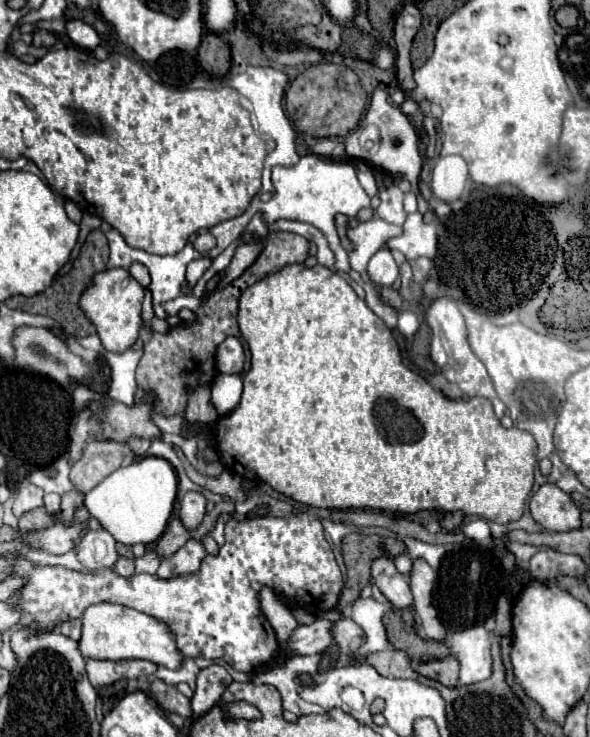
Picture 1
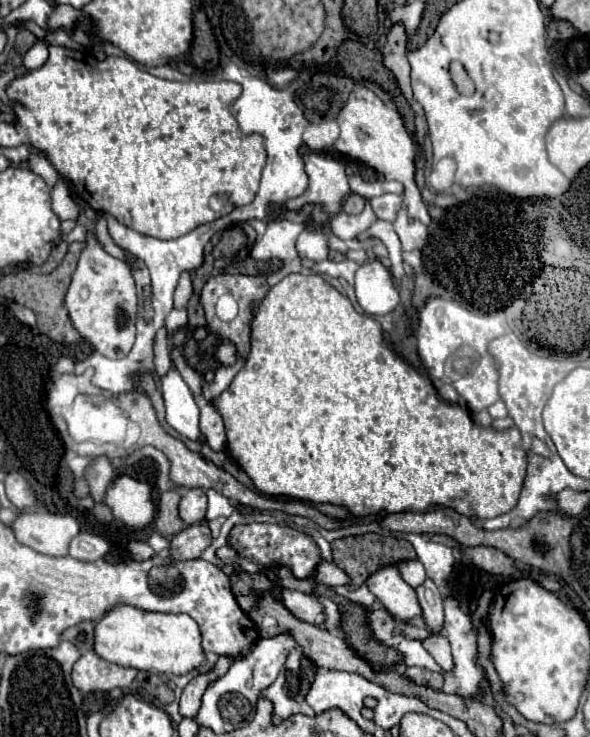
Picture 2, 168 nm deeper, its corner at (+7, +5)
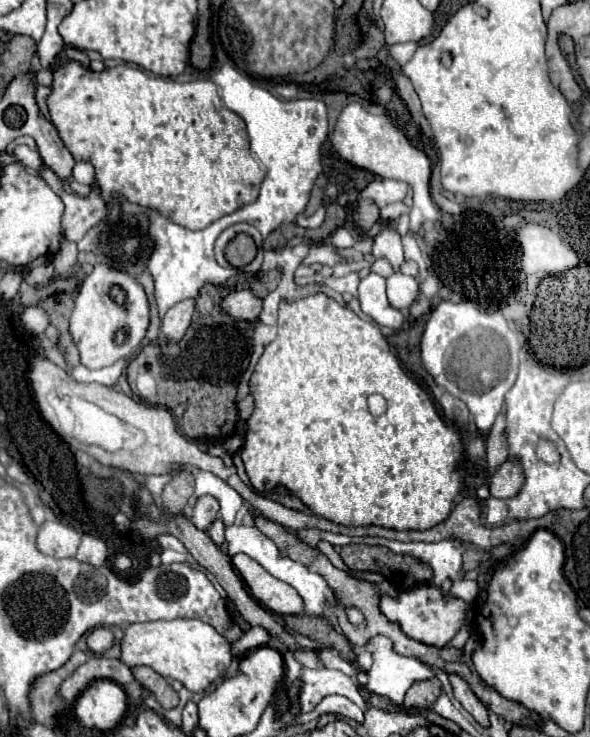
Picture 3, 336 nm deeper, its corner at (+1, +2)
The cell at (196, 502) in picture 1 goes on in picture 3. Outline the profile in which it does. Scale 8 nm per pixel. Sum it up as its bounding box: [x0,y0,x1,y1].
[191,496,219,530]

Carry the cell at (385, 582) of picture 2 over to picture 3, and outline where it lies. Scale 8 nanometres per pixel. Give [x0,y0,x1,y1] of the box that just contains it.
[381,586,471,648]

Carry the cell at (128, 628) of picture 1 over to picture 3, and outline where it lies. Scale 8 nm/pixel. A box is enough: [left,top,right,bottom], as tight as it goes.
[121,618,233,692]

